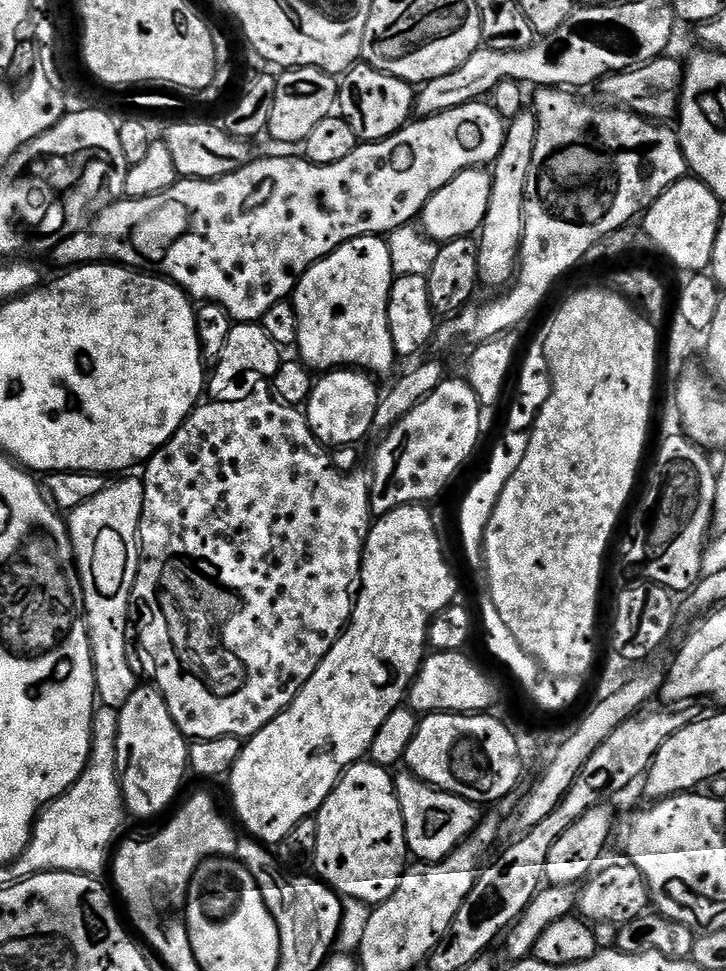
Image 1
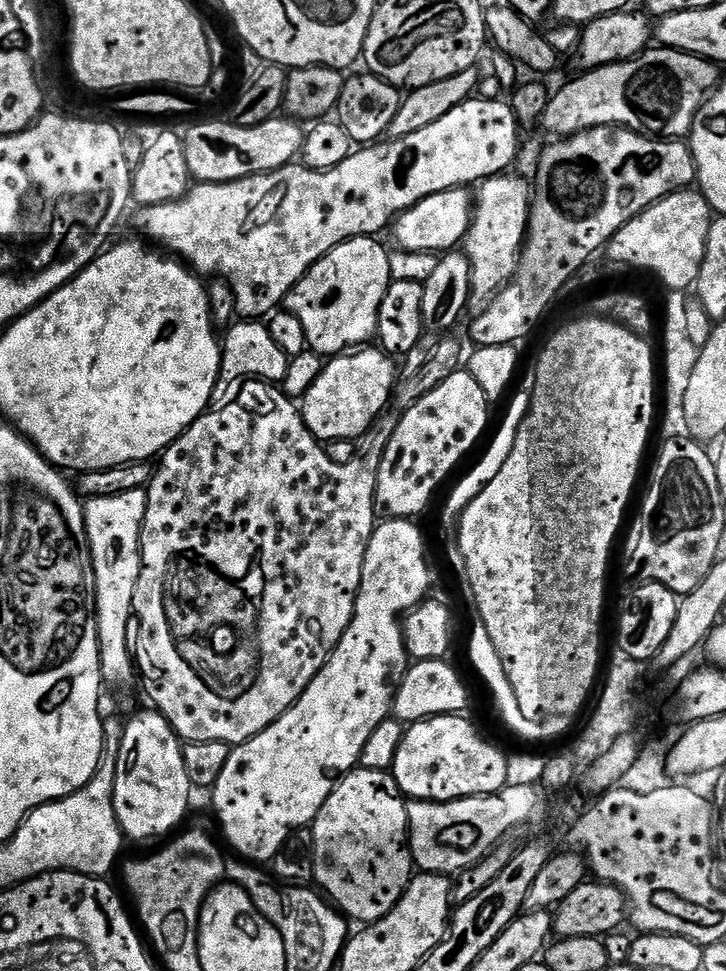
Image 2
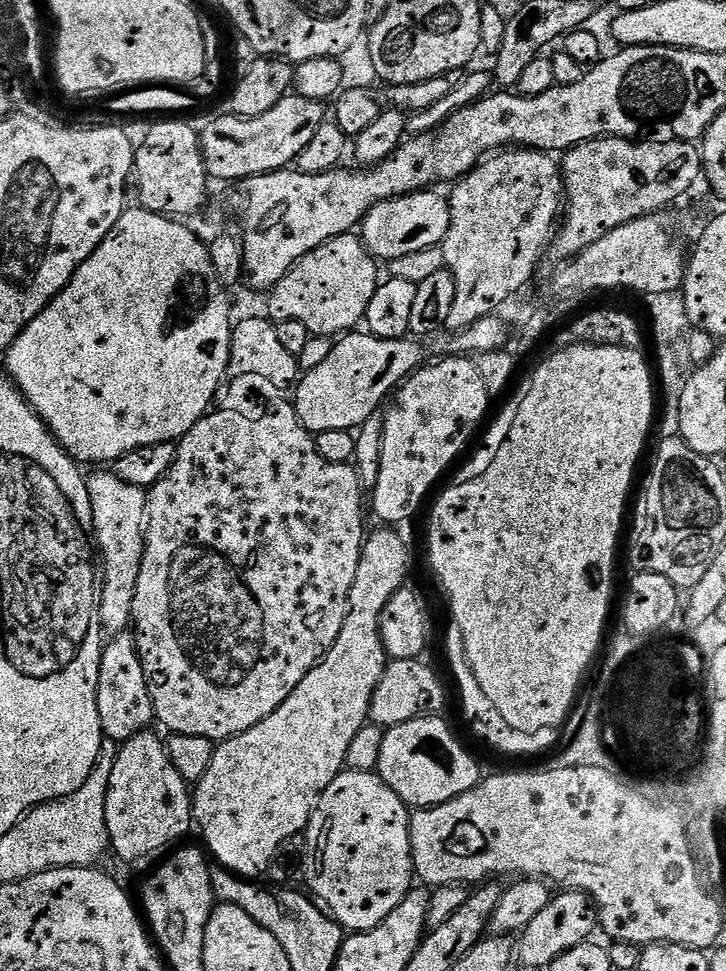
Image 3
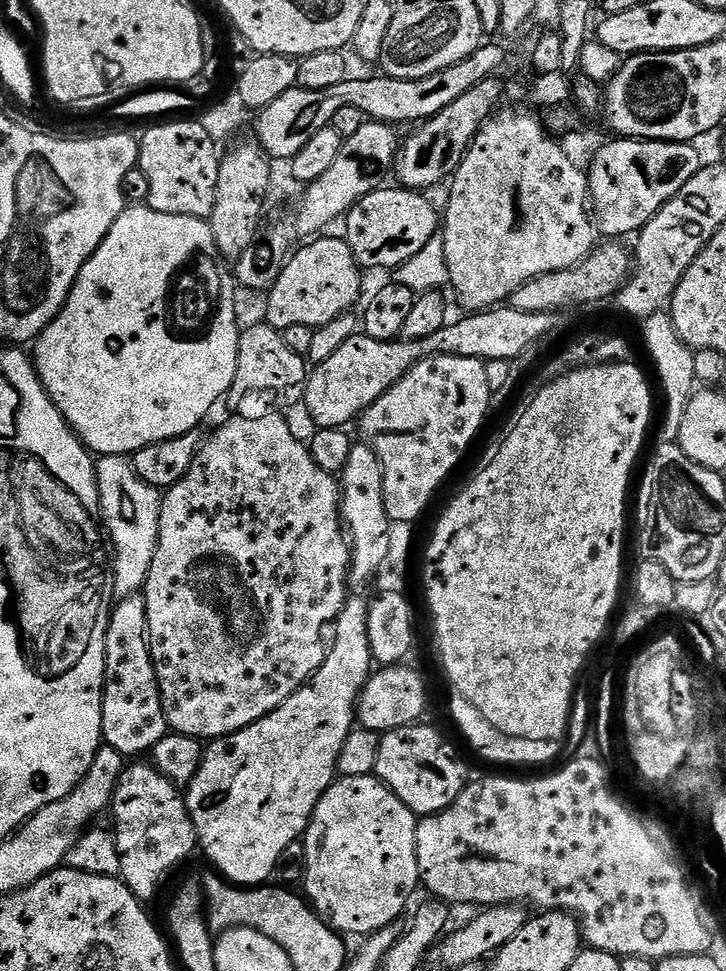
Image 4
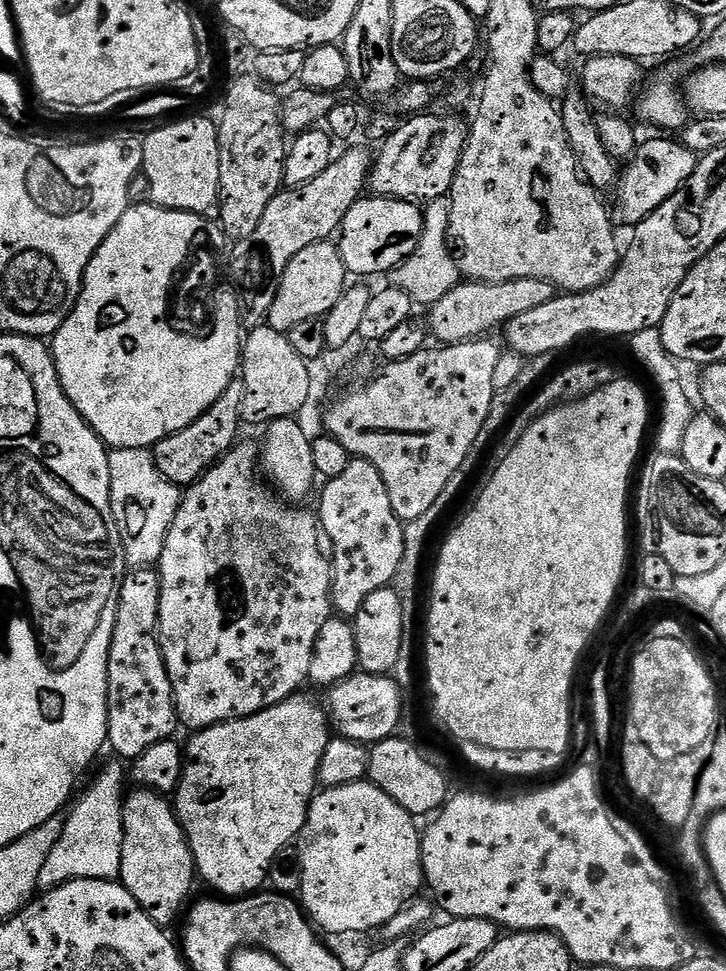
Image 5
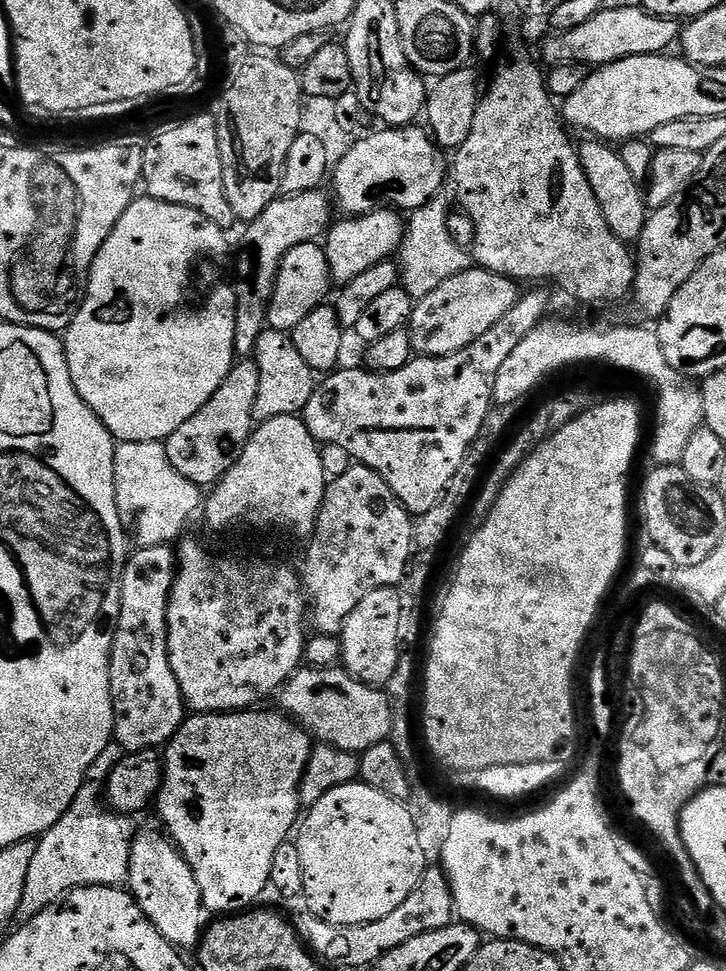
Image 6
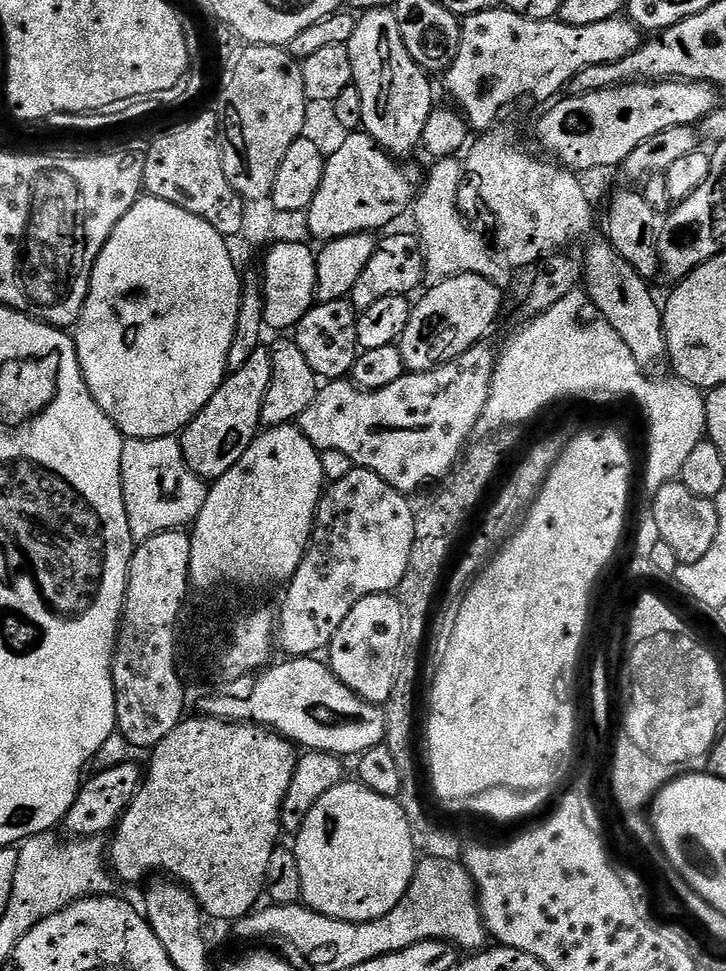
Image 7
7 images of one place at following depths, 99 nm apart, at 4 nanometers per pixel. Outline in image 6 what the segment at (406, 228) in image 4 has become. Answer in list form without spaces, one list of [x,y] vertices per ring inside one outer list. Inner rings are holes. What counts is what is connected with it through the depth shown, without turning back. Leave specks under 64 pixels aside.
[[[387,206],[365,216],[337,219],[329,227],[322,244],[333,281],[340,286],[346,285],[358,278],[358,274],[370,270],[370,266],[378,266],[378,262],[383,260],[392,260],[399,253],[405,235],[405,217]]]

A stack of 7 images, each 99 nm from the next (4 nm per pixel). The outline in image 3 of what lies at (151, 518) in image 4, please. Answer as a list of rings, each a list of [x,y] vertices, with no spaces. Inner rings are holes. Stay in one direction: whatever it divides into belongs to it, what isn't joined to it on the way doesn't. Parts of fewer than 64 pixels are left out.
[[[115,471],[93,472],[96,473],[89,475],[87,482],[96,527],[96,543],[102,553],[104,593],[100,603],[100,623],[105,633],[119,634],[133,623],[134,594],[144,558],[148,498],[145,489],[122,482]]]

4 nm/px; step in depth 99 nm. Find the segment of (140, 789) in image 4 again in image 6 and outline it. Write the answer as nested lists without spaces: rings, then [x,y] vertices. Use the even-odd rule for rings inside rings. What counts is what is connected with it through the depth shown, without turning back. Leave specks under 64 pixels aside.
[[[148,828],[145,832],[137,831],[133,838],[132,849],[129,854],[129,876],[126,885],[127,891],[132,893],[137,906],[146,914],[146,918],[178,950],[184,948],[195,949],[199,945],[201,935],[206,927],[206,909],[204,899],[198,890],[198,882],[194,882],[194,870],[186,862],[180,849],[172,843],[163,831]]]

